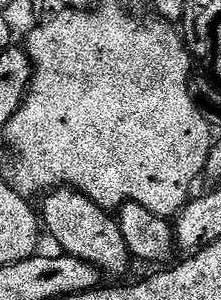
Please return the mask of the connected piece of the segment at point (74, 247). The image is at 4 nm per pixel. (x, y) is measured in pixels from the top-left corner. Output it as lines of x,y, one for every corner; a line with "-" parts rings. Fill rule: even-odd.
55,188
41,197
40,220
50,236
67,256
78,256
99,270
122,272
132,263
124,234
120,234
117,219
107,209
92,202
84,193
73,188

